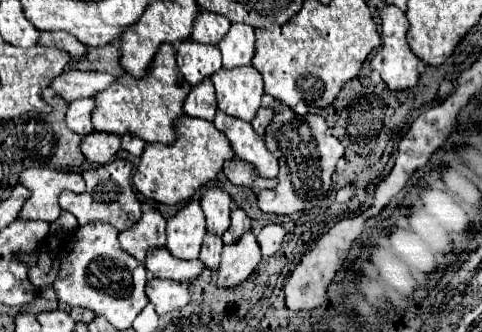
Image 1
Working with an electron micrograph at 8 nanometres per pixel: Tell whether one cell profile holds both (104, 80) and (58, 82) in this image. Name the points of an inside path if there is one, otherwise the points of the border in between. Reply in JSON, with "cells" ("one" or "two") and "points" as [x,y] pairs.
{"cells":"one","points":[[61,79]]}

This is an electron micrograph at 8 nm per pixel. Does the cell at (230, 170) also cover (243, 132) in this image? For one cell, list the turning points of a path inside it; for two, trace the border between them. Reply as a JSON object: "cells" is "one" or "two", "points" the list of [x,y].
{"cells":"two","points":[[236,158],[253,165],[258,176],[271,179],[277,178]]}

